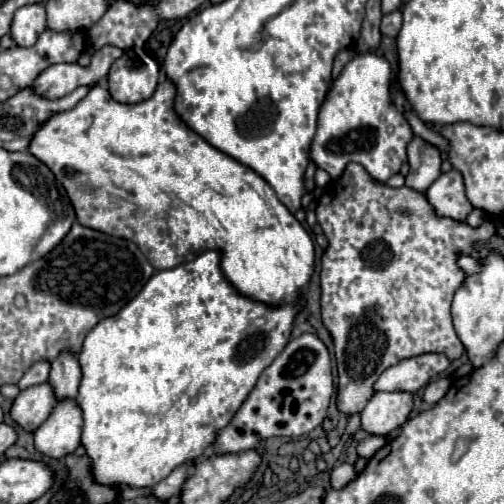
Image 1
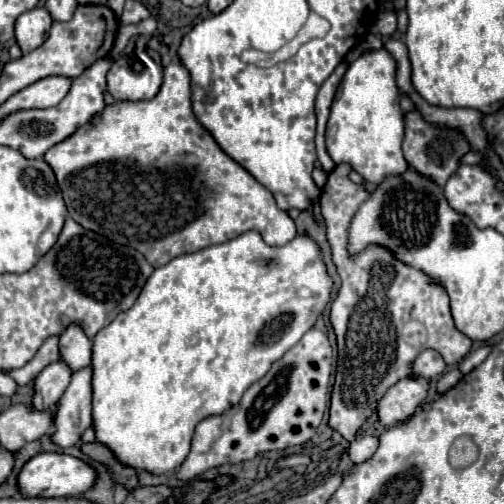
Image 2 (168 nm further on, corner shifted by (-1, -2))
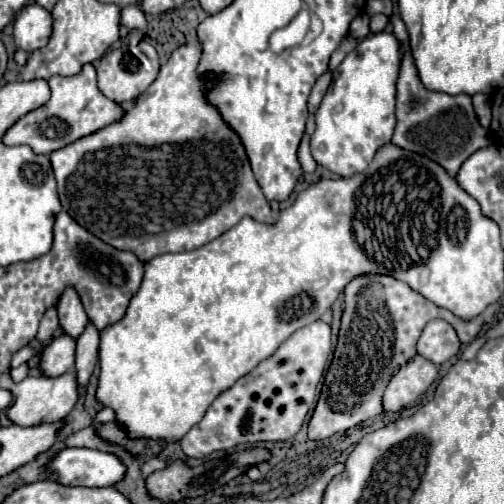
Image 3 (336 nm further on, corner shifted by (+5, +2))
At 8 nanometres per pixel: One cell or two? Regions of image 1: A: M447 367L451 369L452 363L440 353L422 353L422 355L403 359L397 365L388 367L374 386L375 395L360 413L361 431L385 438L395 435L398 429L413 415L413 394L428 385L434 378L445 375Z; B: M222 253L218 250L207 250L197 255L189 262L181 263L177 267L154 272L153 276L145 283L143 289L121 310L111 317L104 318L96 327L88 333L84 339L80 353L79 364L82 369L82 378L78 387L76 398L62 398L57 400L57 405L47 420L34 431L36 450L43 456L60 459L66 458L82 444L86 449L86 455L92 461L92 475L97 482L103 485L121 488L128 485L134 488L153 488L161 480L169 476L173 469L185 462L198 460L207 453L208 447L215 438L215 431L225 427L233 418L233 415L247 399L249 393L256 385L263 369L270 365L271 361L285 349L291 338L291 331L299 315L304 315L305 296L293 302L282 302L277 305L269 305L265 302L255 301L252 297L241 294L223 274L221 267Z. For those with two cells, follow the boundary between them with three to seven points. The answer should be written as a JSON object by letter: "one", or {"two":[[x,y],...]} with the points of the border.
{"A":{"two":[[376,392],[378,390],[400,389],[407,390],[412,394]]},"B":{"two":[[76,398],[75,400],[80,408],[83,420],[80,437],[81,443]]}}

